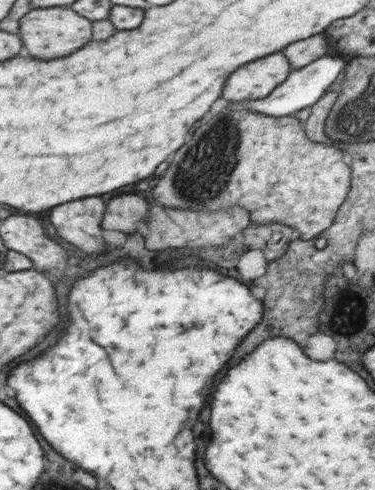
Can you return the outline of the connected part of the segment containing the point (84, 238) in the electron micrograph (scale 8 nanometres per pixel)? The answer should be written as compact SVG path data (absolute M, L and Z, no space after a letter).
M93 196L60 204L50 212L50 220L59 237L87 254L105 252L102 220L106 209L101 197Z

